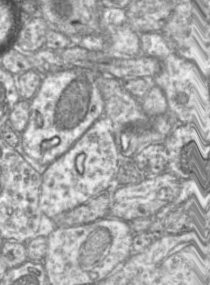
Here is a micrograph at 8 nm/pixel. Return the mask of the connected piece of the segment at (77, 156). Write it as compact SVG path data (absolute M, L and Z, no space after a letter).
M103 115L68 151L45 167L39 197L40 210L49 219L55 219L100 193L113 189L120 159L111 121Z

